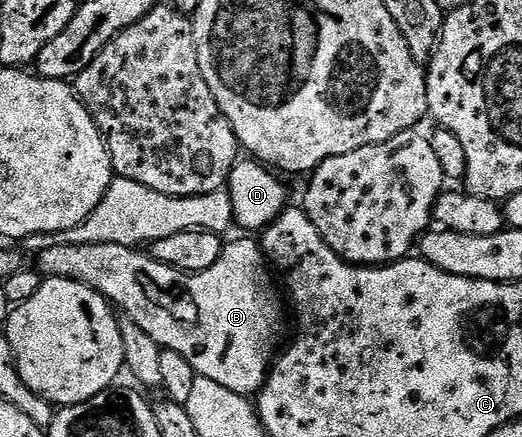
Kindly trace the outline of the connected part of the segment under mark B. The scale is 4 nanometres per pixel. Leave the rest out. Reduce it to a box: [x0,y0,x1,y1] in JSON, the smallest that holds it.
[36,237,284,396]

